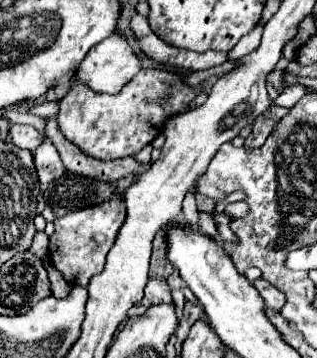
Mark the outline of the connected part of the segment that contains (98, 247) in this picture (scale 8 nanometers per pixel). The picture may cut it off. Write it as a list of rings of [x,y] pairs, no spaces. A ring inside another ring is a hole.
[[[124,177],[122,181],[118,181],[112,199],[92,205],[92,207],[86,207],[86,209],[80,209],[80,211],[74,211],[74,213],[66,213],[64,217],[54,219],[56,231],[50,237],[50,261],[70,285],[86,287],[90,277],[94,277],[96,273],[102,273],[102,269],[106,265],[106,255],[108,255],[110,247],[114,245],[120,227],[126,221],[124,193],[132,183],[134,183],[132,177]]]

